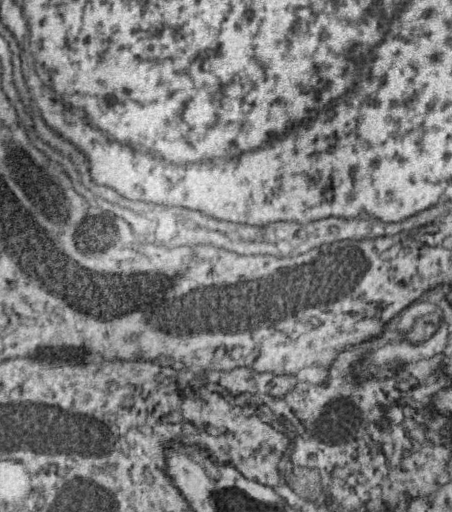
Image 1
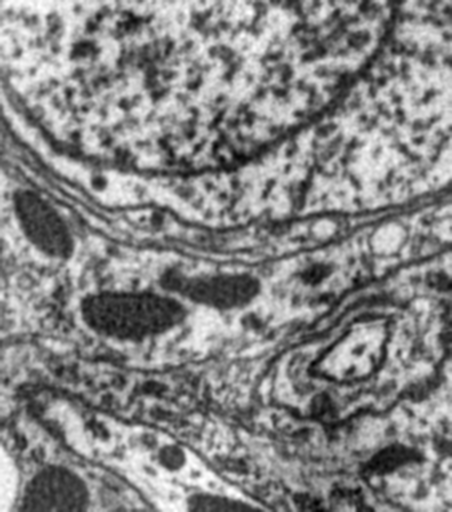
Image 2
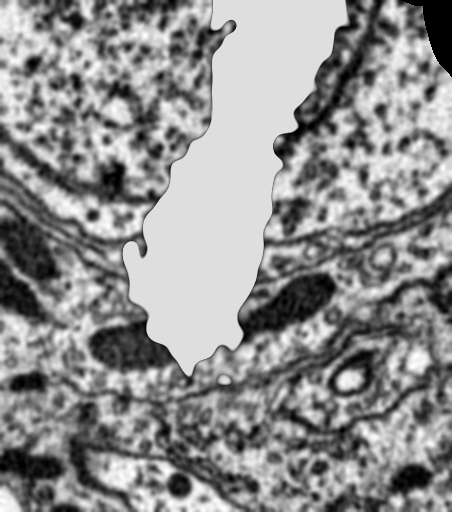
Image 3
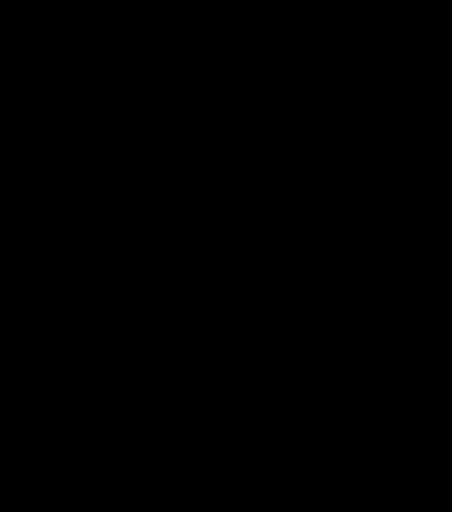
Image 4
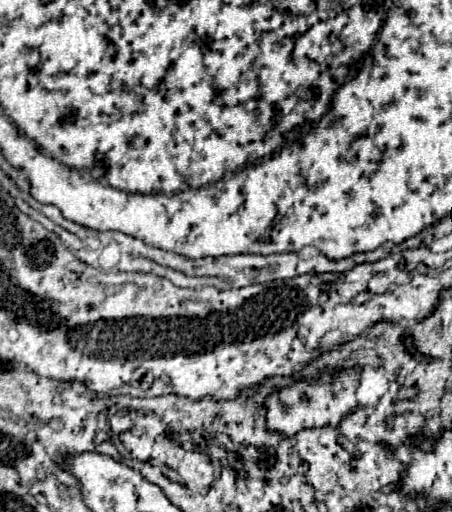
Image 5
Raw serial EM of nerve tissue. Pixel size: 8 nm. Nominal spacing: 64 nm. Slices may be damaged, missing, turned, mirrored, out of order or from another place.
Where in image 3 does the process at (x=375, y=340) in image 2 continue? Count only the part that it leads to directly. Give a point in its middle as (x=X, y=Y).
(x=355, y=376)

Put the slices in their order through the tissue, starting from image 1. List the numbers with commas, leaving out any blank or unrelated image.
1, 5, 3, 2

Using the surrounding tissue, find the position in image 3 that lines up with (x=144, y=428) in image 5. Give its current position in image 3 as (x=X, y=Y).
(x=191, y=432)

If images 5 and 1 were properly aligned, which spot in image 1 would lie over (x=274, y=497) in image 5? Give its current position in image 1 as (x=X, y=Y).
(x=349, y=458)

